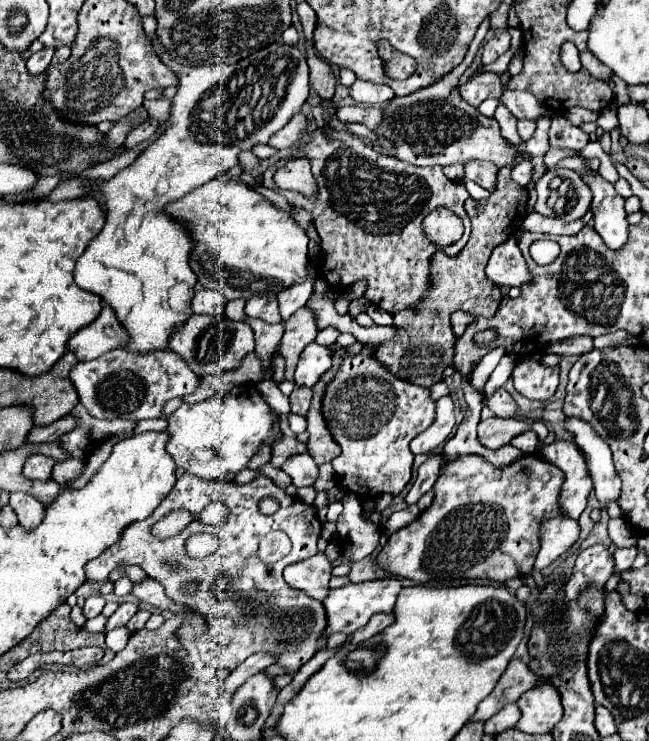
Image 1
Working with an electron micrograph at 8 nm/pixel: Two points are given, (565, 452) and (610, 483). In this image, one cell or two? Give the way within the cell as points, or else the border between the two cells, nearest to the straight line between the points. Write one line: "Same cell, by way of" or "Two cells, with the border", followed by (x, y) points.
Two cells, with the border (572, 440), (575, 444), (575, 447), (578, 447), (579, 451), (583, 454), (583, 459), (585, 459), (586, 461), (587, 475), (591, 478), (593, 489)

